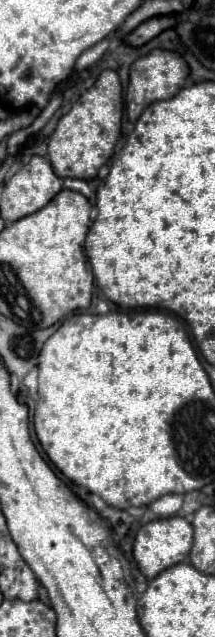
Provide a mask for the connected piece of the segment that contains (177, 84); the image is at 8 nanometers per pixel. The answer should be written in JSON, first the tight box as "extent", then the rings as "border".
{"extent":[125,50,189,122],"border":[[[153,50],[151,54],[135,60],[131,64],[131,78],[125,94],[125,104],[127,104],[127,118],[129,122],[135,122],[145,106],[157,100],[169,100],[173,98],[185,84],[185,78],[189,76],[189,66],[187,62],[177,54],[169,50]]]}

